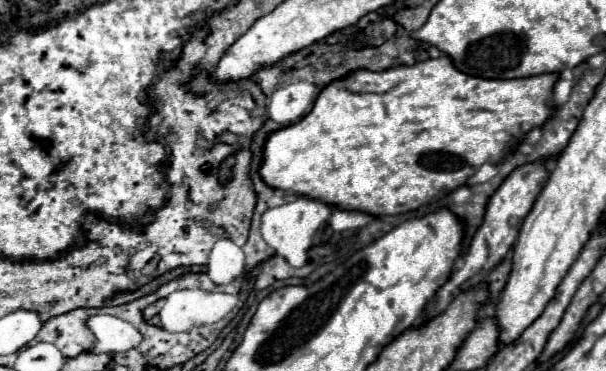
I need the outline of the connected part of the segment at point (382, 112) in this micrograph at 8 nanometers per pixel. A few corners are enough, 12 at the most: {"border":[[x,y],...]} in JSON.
{"border":[[559,74],[331,82],[261,178],[373,216],[499,166]]}

